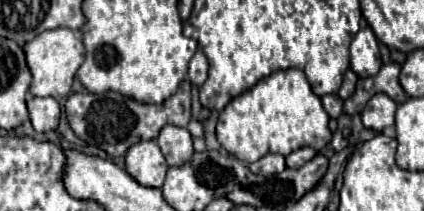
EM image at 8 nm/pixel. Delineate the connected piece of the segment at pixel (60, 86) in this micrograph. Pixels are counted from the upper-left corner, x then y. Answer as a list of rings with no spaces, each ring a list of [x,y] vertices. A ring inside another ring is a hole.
[[[52,29],[44,31],[42,35],[34,37],[30,43],[24,45],[26,61],[32,73],[32,85],[30,93],[36,97],[64,97],[70,93],[72,79],[78,71],[78,67],[84,63],[84,43],[72,29]]]

